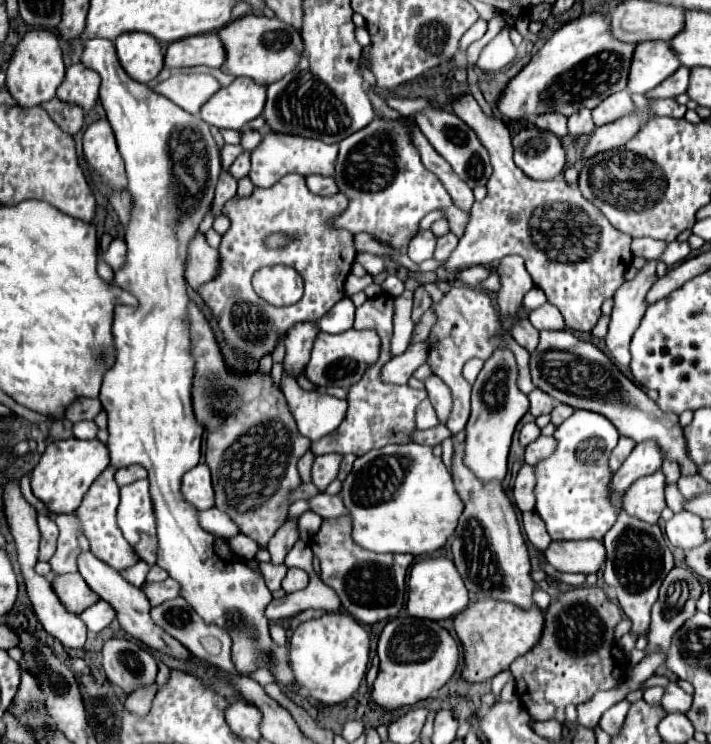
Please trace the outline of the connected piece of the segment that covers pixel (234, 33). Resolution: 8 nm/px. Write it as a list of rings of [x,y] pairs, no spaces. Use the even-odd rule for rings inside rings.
[[[244,15],[226,27],[218,31],[224,47],[226,47],[226,63],[222,65],[224,73],[230,73],[234,77],[250,77],[260,85],[270,85],[298,65],[298,59],[302,59],[302,37],[296,27],[290,27],[288,23],[278,21],[276,17],[264,17],[264,15]]]

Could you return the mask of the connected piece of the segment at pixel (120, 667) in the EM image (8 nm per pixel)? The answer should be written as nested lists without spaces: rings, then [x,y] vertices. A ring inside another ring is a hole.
[[[108,639],[102,647],[102,667],[106,677],[122,691],[132,693],[140,685],[150,685],[156,679],[156,661],[140,645],[130,639]]]

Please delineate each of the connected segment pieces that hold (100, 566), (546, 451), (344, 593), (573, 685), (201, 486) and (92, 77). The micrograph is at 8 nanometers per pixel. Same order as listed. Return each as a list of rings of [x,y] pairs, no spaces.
[[[80,551],[76,563],[78,563],[80,575],[82,575],[84,581],[90,585],[90,589],[92,589],[94,593],[98,593],[100,599],[104,599],[106,603],[110,603],[110,605],[114,607],[116,617],[118,617],[118,621],[120,621],[120,627],[122,627],[128,635],[132,635],[134,639],[142,641],[146,647],[152,647],[152,649],[162,651],[162,653],[170,653],[170,655],[174,655],[176,659],[188,657],[186,647],[184,647],[182,643],[178,643],[174,637],[166,635],[166,631],[162,631],[162,627],[158,627],[158,625],[150,619],[150,601],[146,599],[146,595],[144,595],[142,589],[130,585],[118,571],[114,571],[110,565],[102,563],[92,551]]]
[[[540,435],[536,441],[532,441],[532,443],[524,449],[524,461],[526,461],[528,465],[536,465],[536,463],[540,463],[542,459],[550,457],[554,449],[556,449],[556,439],[554,439],[554,437],[544,437],[544,435]]]
[[[342,515],[338,519],[324,519],[320,531],[312,539],[310,547],[312,553],[320,559],[320,579],[332,587],[342,607],[358,621],[358,623],[376,623],[382,619],[392,619],[400,613],[404,605],[404,591],[406,591],[406,573],[410,563],[414,561],[412,555],[392,555],[392,553],[372,553],[366,551],[352,541],[352,527],[350,517]]]
[[[594,585],[594,587],[572,587],[564,593],[560,593],[550,603],[550,607],[544,613],[542,639],[532,647],[532,651],[528,651],[526,655],[522,655],[522,659],[516,659],[510,665],[510,671],[516,679],[516,691],[520,693],[518,697],[524,703],[526,711],[530,713],[530,717],[534,721],[554,719],[562,725],[562,723],[566,723],[564,711],[570,703],[578,705],[578,703],[590,699],[590,695],[594,695],[602,689],[618,687],[618,683],[626,677],[626,671],[628,671],[626,655],[624,655],[624,651],[618,651],[616,637],[614,637],[614,629],[620,621],[622,621],[620,607],[614,605],[608,599],[606,591],[598,585]]]
[[[198,463],[194,469],[190,469],[182,477],[182,487],[180,487],[182,499],[194,505],[198,511],[214,507],[214,491],[210,483],[210,469],[204,463]]]
[[[76,63],[66,69],[66,79],[62,87],[58,87],[58,99],[62,99],[68,105],[78,105],[82,107],[84,113],[94,109],[98,103],[98,89],[100,89],[100,79],[98,75],[84,67],[82,63]]]

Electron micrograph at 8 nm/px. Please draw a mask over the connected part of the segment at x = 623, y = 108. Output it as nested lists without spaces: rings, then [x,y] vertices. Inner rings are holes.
[[[620,91],[620,93],[614,93],[608,99],[604,99],[596,109],[592,109],[592,119],[596,125],[606,125],[632,111],[634,111],[634,103],[632,103],[628,91]]]

